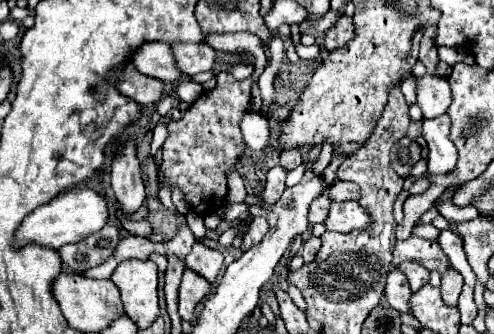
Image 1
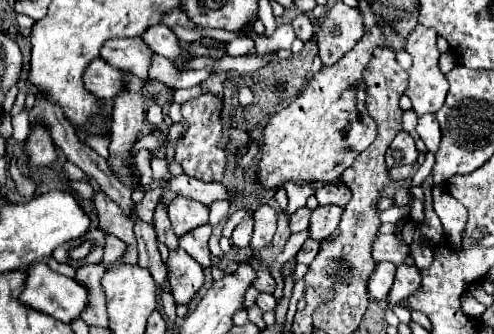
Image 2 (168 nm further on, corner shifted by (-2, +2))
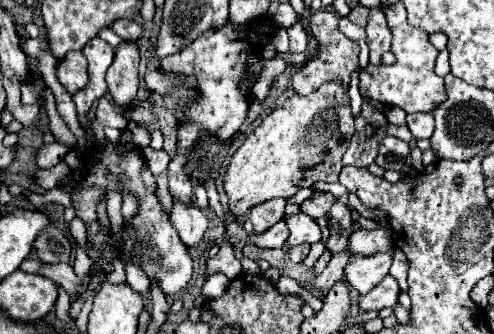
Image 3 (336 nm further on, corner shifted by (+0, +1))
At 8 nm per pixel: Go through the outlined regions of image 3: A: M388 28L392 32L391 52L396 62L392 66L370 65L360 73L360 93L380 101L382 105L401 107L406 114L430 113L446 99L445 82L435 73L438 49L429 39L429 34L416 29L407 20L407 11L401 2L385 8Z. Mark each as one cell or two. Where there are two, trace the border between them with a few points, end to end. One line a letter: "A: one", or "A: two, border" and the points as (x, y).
A: one

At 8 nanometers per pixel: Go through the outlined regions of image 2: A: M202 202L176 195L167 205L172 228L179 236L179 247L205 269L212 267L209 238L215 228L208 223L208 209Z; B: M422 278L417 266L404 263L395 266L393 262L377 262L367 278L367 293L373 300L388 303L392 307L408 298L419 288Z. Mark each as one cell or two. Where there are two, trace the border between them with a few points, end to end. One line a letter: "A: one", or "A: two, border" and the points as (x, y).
A: two, border (207, 223), (198, 225), (194, 229), (189, 229), (179, 237)
B: two, border (397, 267), (393, 275), (393, 282), (386, 294), (386, 300)

